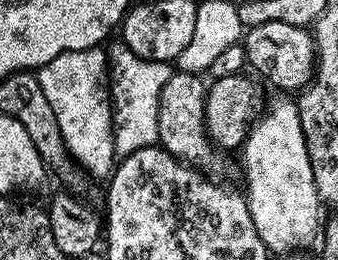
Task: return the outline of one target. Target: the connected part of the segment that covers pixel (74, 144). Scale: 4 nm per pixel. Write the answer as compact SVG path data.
M99 46L80 52L66 52L38 69L37 75L41 82L41 90L45 90L45 98L49 98L49 106L53 106L53 114L57 114L61 138L65 138L65 146L75 163L88 177L110 177L115 170L117 157L108 53Z

